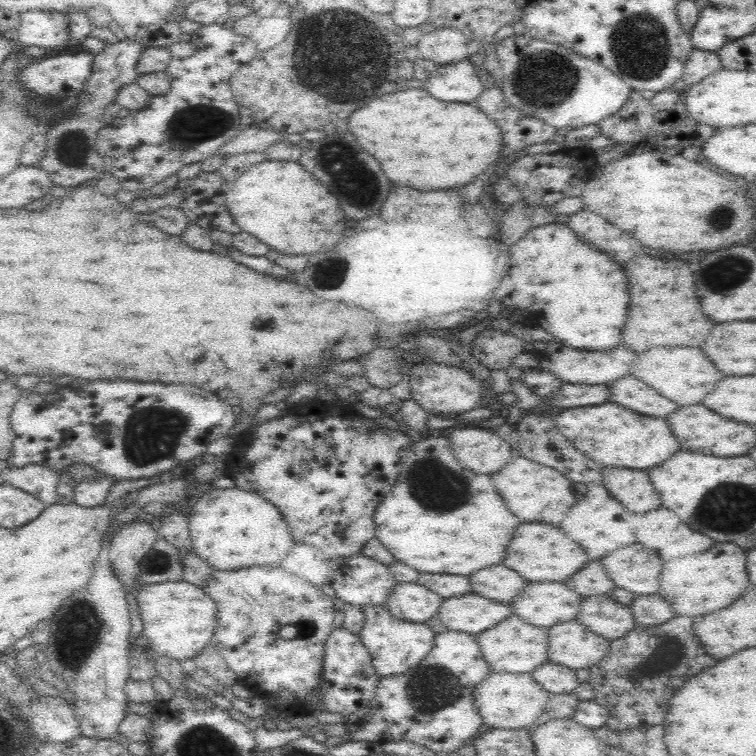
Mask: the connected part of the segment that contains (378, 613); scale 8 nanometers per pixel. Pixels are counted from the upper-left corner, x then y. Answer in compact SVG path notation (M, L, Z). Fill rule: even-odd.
M383 605L362 607L366 620L358 636L370 657L376 674L382 678L404 674L414 668L430 652L437 631L435 623L408 623L395 620Z

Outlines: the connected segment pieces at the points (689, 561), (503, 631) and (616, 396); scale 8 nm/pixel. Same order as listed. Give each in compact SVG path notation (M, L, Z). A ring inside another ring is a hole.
M718 542L712 550L688 556L688 558L676 558L676 562L668 560L664 562L662 574L660 574L660 592L657 592L673 611L673 617L700 616L714 610L726 608L736 598L744 594L744 590L750 586L748 574L746 574L746 556L742 548L734 544L722 544ZM694 598L712 598L712 600L694 600Z
M511 615L499 624L484 630L482 634L476 634L476 640L491 672L531 673L549 661L546 652L548 650L546 630L546 627L531 626L518 616Z
M626 376L608 383L608 401L616 402L632 412L640 412L644 416L665 418L676 410L676 404L664 400L658 392L648 388L648 384Z

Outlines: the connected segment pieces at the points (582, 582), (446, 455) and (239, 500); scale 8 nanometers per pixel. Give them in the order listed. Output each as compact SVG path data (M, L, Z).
M600 562L586 564L584 568L580 568L580 572L576 572L572 578L566 578L563 583L583 597L592 595L592 592L594 596L606 594L614 588Z
M445 433L415 438L411 450L412 460L373 517L374 536L380 545L396 561L408 562L419 573L468 576L480 568L500 564L518 520L504 506L492 478L462 468L448 448Z
M225 481L196 493L187 502L185 512L192 549L201 560L208 562L208 566L218 570L238 571L238 568L254 564L274 564L294 546L291 529L276 506L254 491L241 490Z

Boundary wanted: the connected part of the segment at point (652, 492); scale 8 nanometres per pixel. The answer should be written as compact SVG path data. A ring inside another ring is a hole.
M601 467L604 488L630 512L644 514L661 508L658 492L640 470L620 467Z

